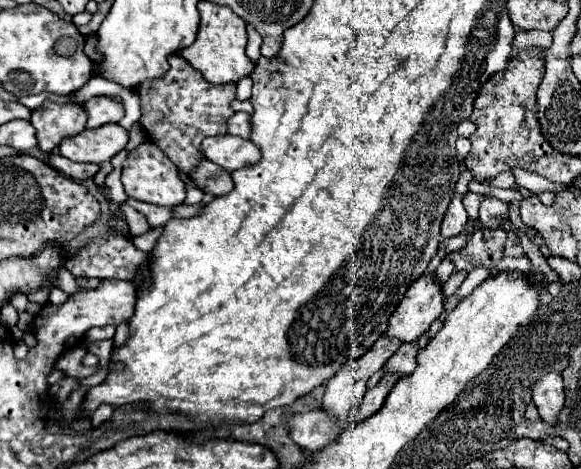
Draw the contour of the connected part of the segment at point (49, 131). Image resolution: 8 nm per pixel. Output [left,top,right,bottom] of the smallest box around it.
[30,99,86,153]

